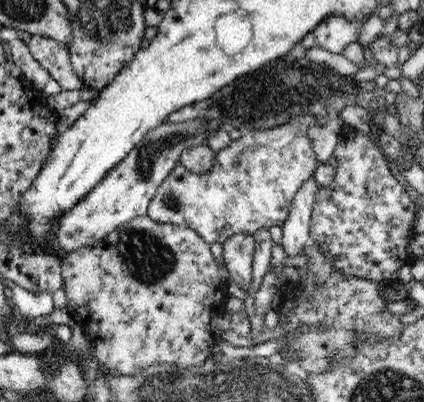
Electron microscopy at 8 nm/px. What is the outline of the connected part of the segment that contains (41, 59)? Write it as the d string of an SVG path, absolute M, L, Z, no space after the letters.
M33 35L27 47L32 58L65 90L81 90L86 87L81 77L73 71L68 50L60 42L47 36Z

